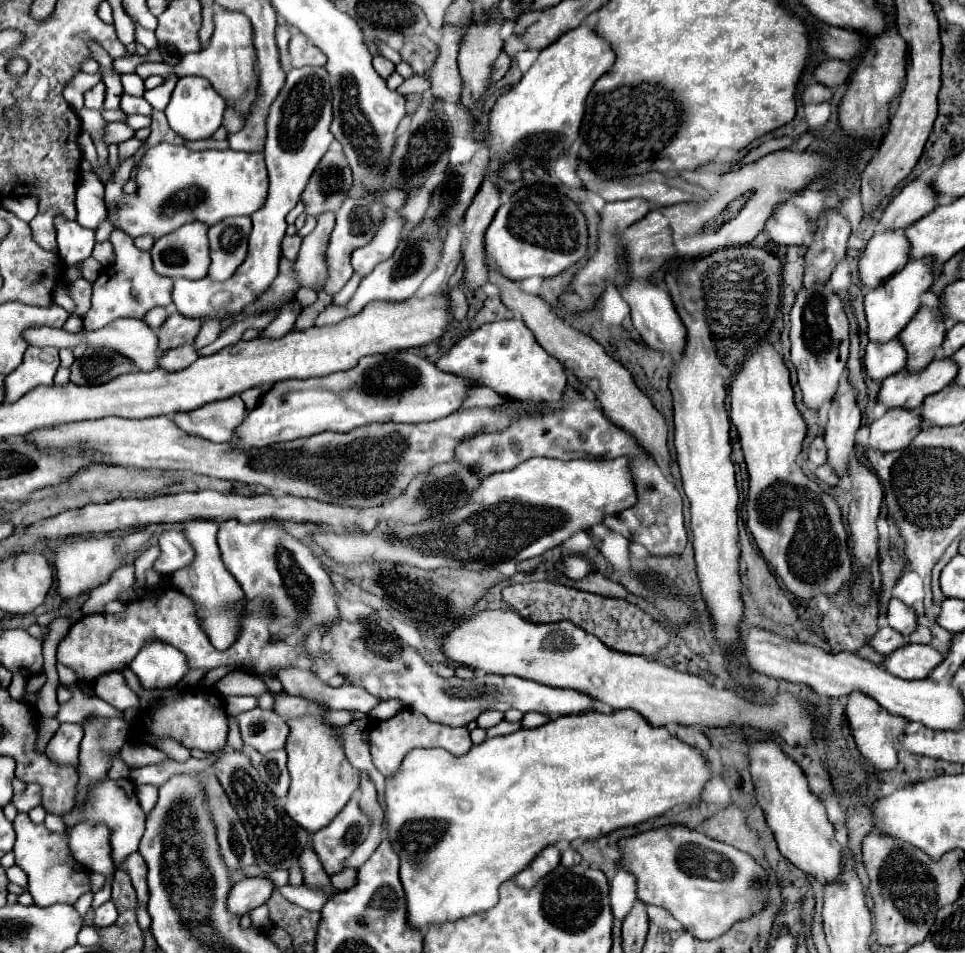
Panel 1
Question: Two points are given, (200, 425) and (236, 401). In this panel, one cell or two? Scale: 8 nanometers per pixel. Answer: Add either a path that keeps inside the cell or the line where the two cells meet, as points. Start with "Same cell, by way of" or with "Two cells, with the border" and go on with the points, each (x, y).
Same cell, by way of (223, 423)

